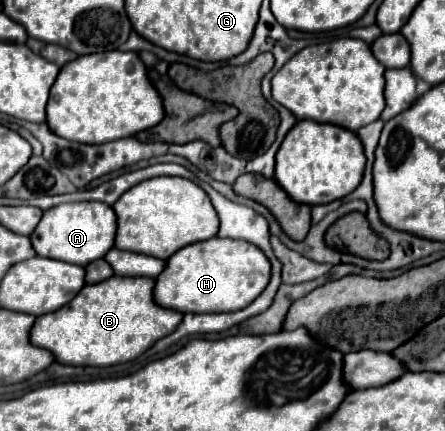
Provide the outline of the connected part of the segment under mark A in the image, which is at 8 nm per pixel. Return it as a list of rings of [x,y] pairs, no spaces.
[[[68,202],[46,210],[40,224],[34,228],[30,240],[38,256],[86,266],[92,260],[106,256],[106,250],[114,246],[114,234],[116,234],[116,214],[112,206],[104,202]]]

